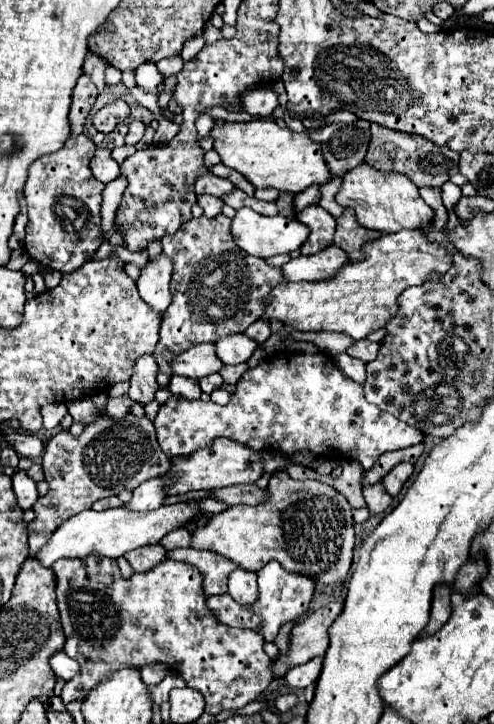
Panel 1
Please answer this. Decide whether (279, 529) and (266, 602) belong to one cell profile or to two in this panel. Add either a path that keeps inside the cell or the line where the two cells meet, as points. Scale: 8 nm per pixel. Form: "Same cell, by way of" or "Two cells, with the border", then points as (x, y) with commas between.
Two cells, with the border (256, 572), (273, 560), (277, 561), (289, 573), (298, 573), (300, 576), (310, 577), (316, 582)

